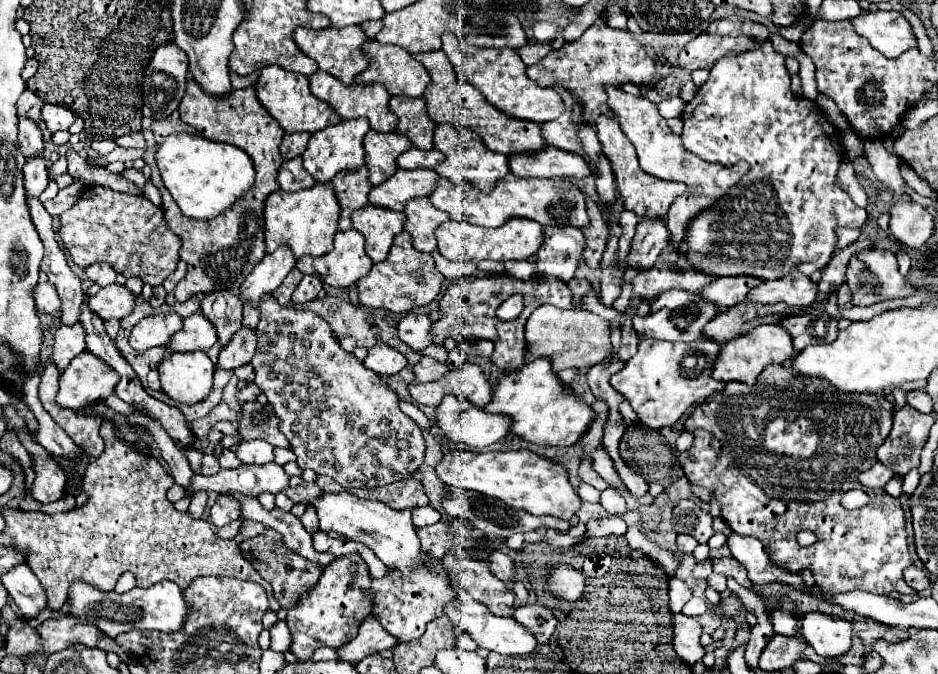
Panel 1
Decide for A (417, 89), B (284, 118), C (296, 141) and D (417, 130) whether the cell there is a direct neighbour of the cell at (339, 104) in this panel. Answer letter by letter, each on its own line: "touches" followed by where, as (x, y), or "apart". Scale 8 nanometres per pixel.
A: touches (374, 83)
B: touches (322, 100)
C: apart
D: touches (393, 113)

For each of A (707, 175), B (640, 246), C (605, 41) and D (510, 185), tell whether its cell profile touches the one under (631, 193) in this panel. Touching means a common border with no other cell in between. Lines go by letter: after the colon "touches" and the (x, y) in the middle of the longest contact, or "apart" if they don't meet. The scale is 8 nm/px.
A: touches (638, 157)
B: touches (652, 218)
C: touches (601, 116)
D: apart

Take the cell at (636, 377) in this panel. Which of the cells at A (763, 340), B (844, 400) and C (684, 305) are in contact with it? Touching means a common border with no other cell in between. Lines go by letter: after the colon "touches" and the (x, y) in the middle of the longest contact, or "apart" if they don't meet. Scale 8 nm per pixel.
A: touches (713, 368)
B: touches (713, 394)
C: touches (670, 341)

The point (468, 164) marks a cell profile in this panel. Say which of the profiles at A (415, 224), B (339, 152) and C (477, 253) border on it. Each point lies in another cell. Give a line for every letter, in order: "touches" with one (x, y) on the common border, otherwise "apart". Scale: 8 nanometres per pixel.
A: apart
B: apart
C: apart

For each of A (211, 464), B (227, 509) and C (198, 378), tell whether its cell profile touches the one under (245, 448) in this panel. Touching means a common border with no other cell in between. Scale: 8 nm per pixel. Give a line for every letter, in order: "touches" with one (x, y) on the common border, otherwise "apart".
A: apart
B: apart
C: apart

